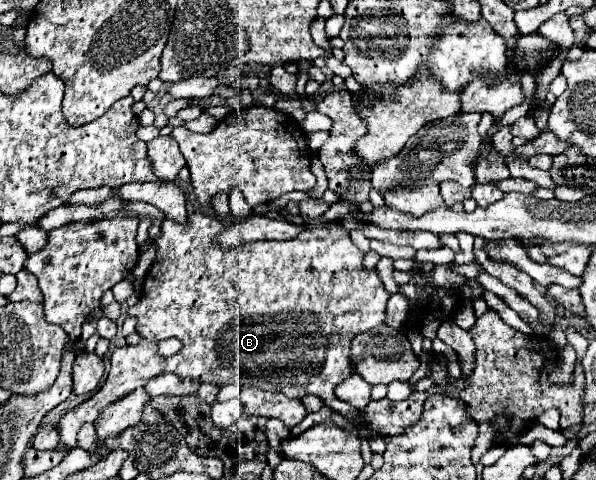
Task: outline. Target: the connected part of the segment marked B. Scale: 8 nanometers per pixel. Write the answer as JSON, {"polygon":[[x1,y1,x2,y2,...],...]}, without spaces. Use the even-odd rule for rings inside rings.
{"polygon":[[202,212,190,214,184,224,162,224,160,234,156,236,156,258,146,274,142,298,136,306,128,308,130,316,138,316,136,332,140,334,140,342,136,346,116,348,112,354,112,368,102,388,58,420,56,430,60,430,60,442,56,450,74,450,78,446,76,440,82,424,94,424,106,406,144,386,150,378,168,372,180,378,194,378,218,386,242,384,268,392,282,392,288,398,314,394,324,402,324,406,332,408,356,426,362,438,378,438,378,432,366,428,366,420,360,410,334,396,334,388,346,380,346,376,352,376,348,360,352,338,382,324,386,318,384,310,390,296,376,270,368,272,364,268,364,252,350,240,348,230,338,226,304,230,296,240,286,242,260,240,240,244,236,248,218,248,214,244,214,236,228,224,234,224,230,216,220,220,218,216],[170,336,182,340,184,348,178,354,164,358,158,354,158,342]]}

